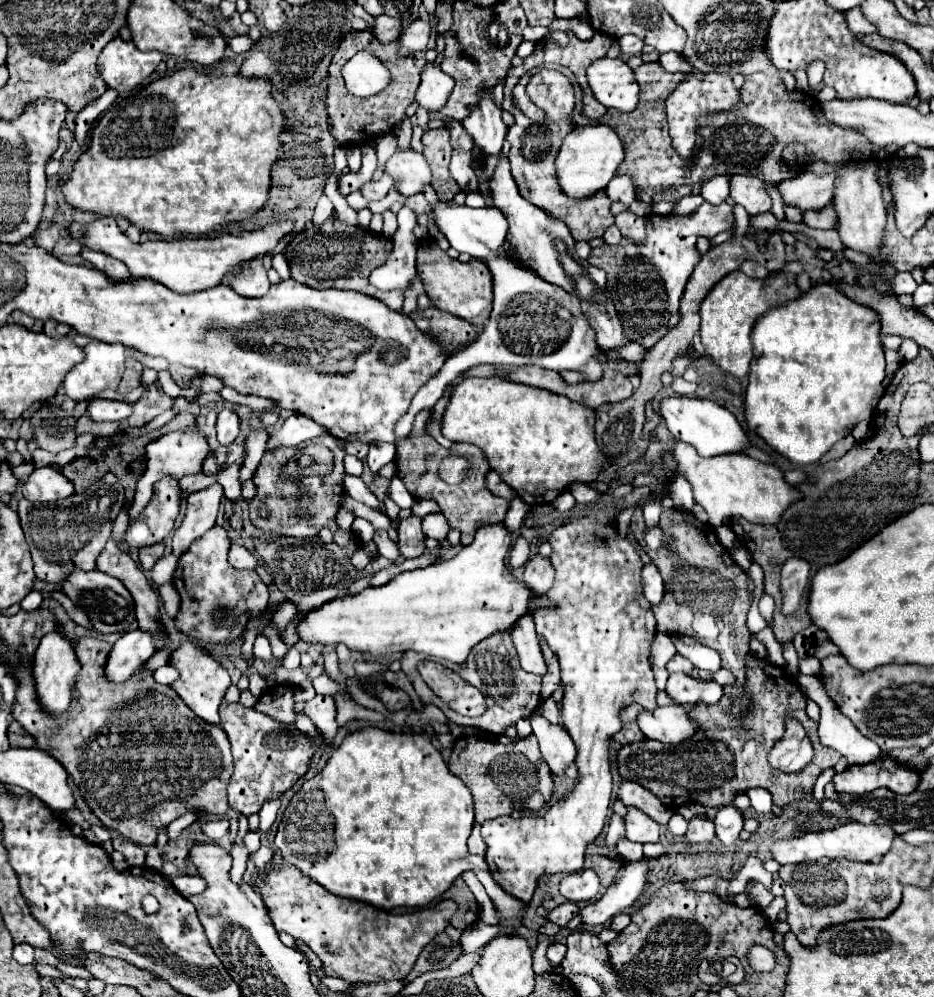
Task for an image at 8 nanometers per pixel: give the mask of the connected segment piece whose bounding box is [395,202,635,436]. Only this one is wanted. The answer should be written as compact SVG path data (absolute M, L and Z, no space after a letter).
M439 202L437 206L433 206L433 214L435 214L435 224L447 236L451 248L487 264L487 268L493 274L495 302L493 302L491 318L483 328L483 332L477 336L477 340L463 352L449 356L443 370L437 376L433 376L415 394L407 416L403 416L403 420L399 420L395 428L397 436L411 432L415 414L421 412L423 408L431 408L441 398L443 386L447 382L455 380L467 368L479 364L497 364L497 366L513 366L513 368L533 364L555 372L583 370L583 366L589 360L609 362L615 364L617 368L635 366L629 360L605 356L605 350L597 344L595 330L591 328L587 316L581 312L581 302L575 294L569 294L563 288L549 284L535 270L519 264L501 248L509 230L507 218L503 216L501 210L487 206L469 208L469 206L457 206L453 202Z

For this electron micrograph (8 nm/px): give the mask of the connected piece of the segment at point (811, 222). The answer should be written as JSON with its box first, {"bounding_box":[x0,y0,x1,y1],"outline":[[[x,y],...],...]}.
{"bounding_box":[803,206,837,230],"outline":[[[827,206],[825,210],[807,210],[803,214],[803,224],[811,226],[811,228],[831,230],[831,228],[837,228],[837,214],[835,214],[835,210],[831,206]]]}

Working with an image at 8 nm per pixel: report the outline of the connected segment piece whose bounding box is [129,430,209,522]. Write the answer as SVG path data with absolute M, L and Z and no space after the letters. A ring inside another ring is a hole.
M195 430L195 432L169 432L169 434L161 436L161 438L151 440L145 446L145 452L147 452L147 470L137 482L137 492L135 492L133 503L129 509L130 522L140 514L143 514L143 510L147 508L147 504L149 504L149 500L153 496L153 484L157 480L161 480L165 476L181 480L183 476L199 474L201 472L201 464L203 464L207 452L209 452L209 446L207 446L205 434L201 430Z

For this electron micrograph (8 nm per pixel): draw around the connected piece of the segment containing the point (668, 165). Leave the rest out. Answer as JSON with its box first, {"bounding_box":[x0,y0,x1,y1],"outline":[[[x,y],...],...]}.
{"bounding_box":[601,62,699,204],"outline":[[[651,62],[651,64],[641,64],[635,70],[635,76],[659,76],[659,80],[639,82],[641,98],[633,112],[625,114],[615,108],[609,108],[607,114],[601,118],[603,124],[607,122],[611,128],[615,128],[615,132],[619,132],[619,138],[623,140],[623,146],[625,146],[625,160],[619,166],[617,174],[635,176],[637,198],[649,204],[655,204],[661,200],[673,202],[687,194],[699,194],[699,192],[689,192],[689,184],[683,184],[683,170],[681,172],[675,170],[675,150],[671,148],[671,138],[667,134],[667,120],[663,116],[663,100],[667,98],[667,92],[671,92],[675,84],[683,80],[683,74],[681,72],[669,74],[659,66],[659,62]]]}

